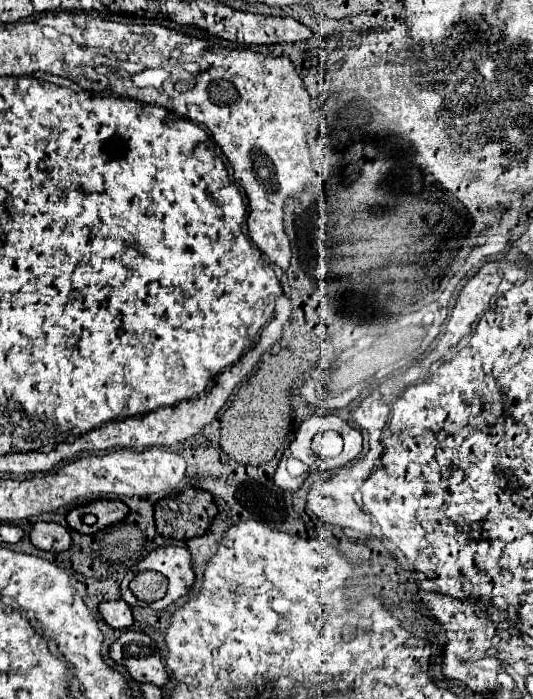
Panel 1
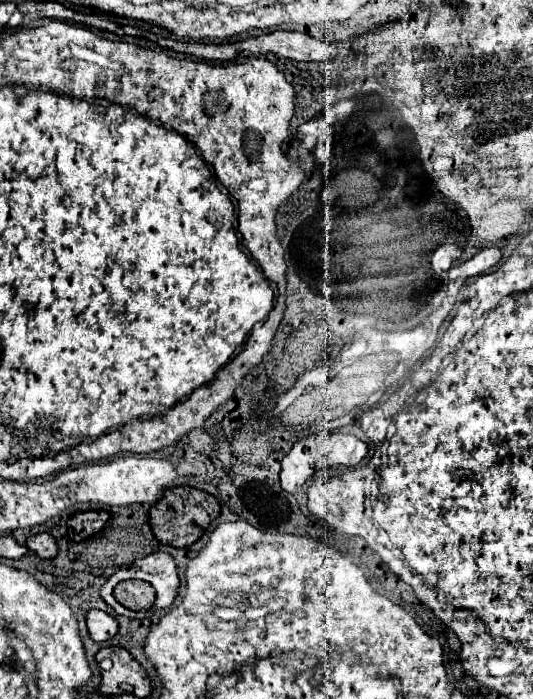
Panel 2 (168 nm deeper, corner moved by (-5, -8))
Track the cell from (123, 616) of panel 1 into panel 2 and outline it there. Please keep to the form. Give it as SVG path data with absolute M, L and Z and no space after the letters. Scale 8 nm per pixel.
M91 609L85 615L85 623L87 623L89 637L97 643L111 639L117 633L117 627L119 627L117 621L111 615L107 615L105 611L99 611L99 609Z

